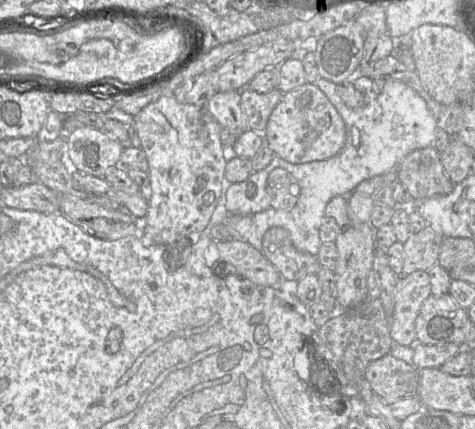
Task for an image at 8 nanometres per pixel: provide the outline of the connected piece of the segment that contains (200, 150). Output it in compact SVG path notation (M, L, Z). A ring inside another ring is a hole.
M161 97L157 101L148 104L144 107L138 115L133 119L132 129L137 135L140 147L148 160L149 164L149 180L152 189L152 194L149 200L147 200L147 214L144 219L141 220L141 233L145 239L155 243L157 245L166 246L167 248L171 245L175 245L179 240L188 238L188 242L185 242L186 246L189 247L193 238L201 235L207 228L212 214L218 204L218 201L222 194L222 188L224 188L224 174L226 168L226 160L223 157L222 145L220 141L221 125L207 110L207 107L197 107L193 104L186 102L179 102L174 97Z

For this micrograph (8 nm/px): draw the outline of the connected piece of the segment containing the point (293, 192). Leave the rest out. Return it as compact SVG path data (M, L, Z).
M276 168L268 175L266 191L270 197L270 208L289 211L298 201L300 186L289 172Z

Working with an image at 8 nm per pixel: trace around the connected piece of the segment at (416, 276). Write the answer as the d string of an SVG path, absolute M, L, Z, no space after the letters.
M418 270L398 277L395 287L395 307L390 318L392 341L403 346L417 342L415 322L424 301L431 295L430 277Z

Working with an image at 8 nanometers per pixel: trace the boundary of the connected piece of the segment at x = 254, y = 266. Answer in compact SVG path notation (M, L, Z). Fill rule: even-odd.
M241 240L217 243L223 264L230 264L236 273L259 286L277 287L282 280L271 262L250 244Z

